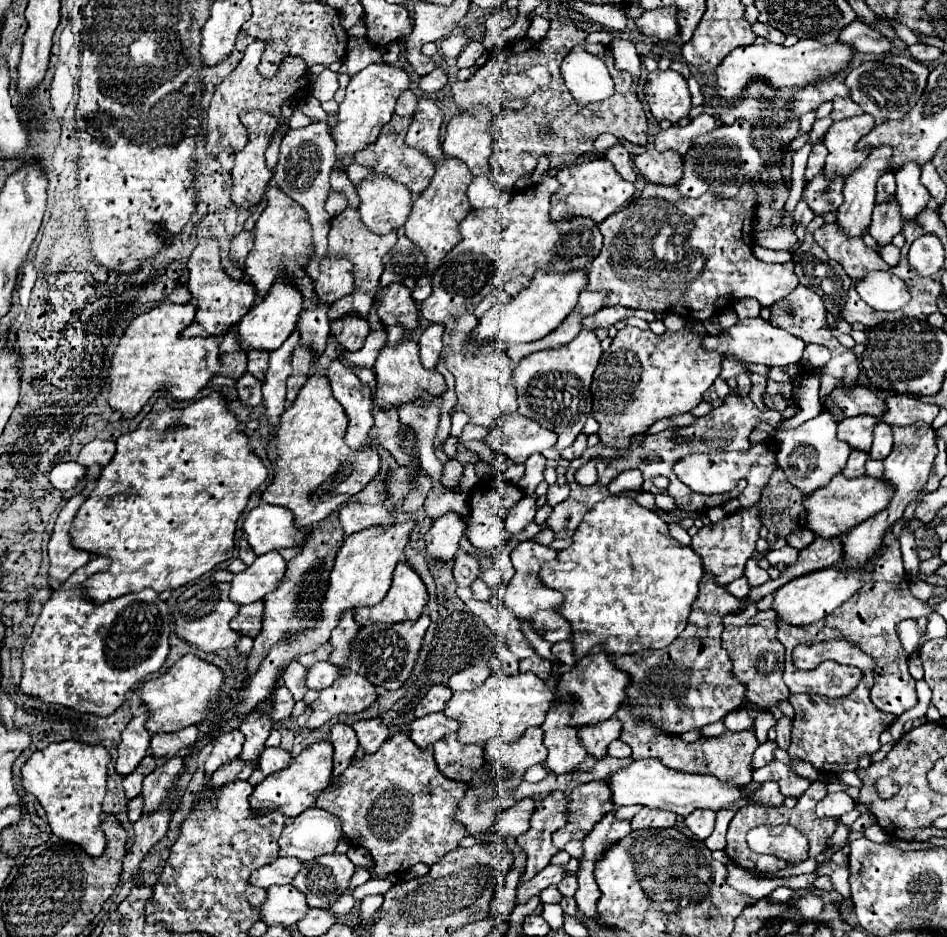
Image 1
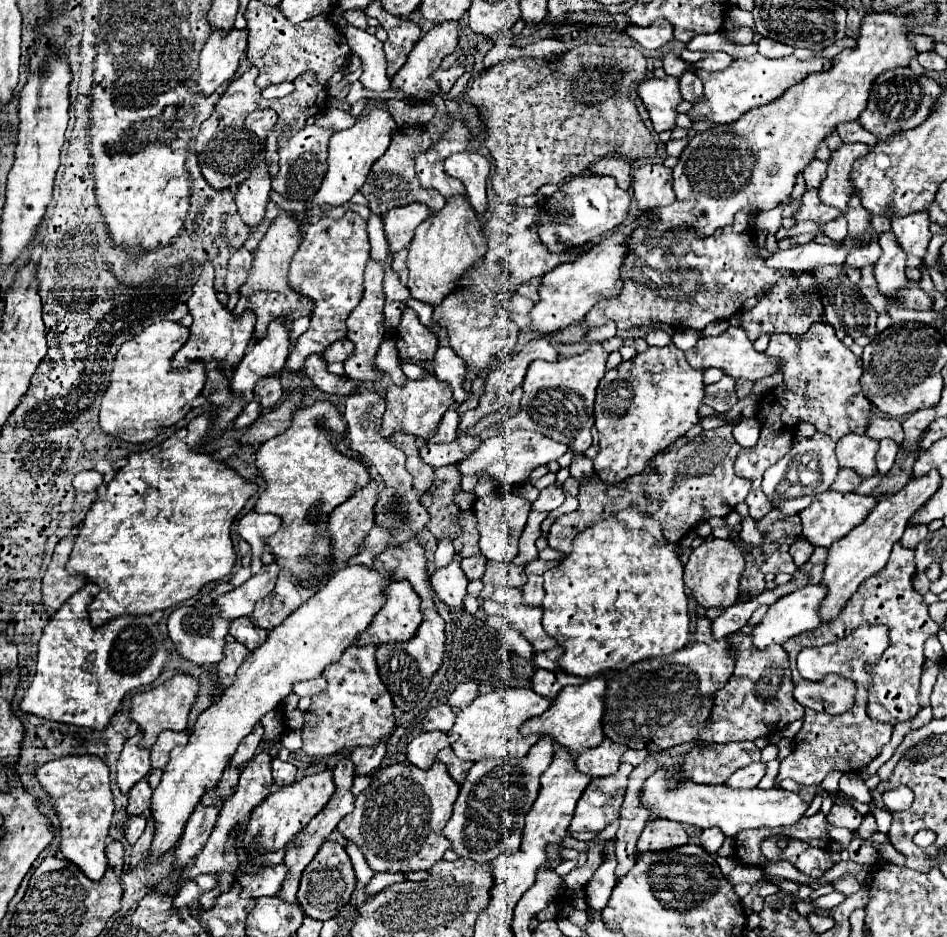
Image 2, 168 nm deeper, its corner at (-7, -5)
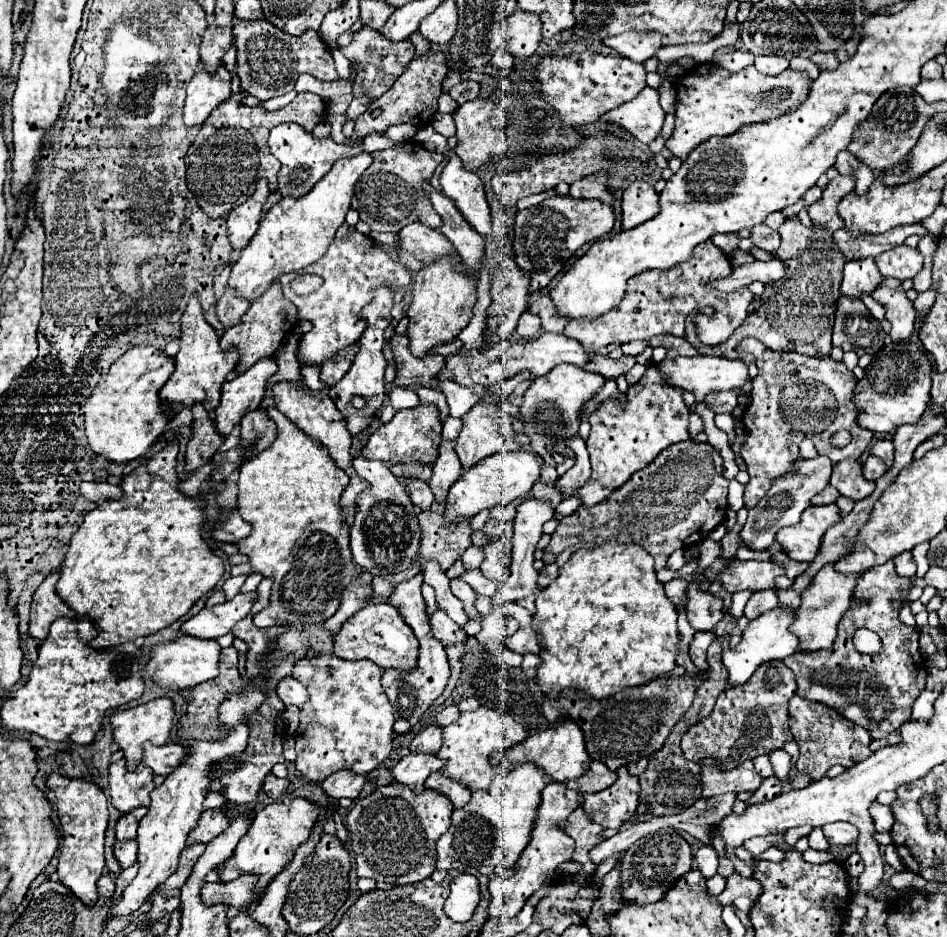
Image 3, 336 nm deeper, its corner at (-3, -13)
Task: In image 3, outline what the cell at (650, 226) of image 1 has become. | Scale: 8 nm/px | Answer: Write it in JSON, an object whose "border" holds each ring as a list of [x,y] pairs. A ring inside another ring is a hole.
{"border":[[[709,240],[705,244],[699,244],[687,262],[681,262],[671,270],[637,274],[635,278],[631,278],[631,282],[627,282],[625,298],[619,302],[619,306],[615,306],[613,310],[591,322],[569,322],[563,334],[575,338],[583,346],[595,348],[603,348],[613,342],[623,344],[631,340],[649,340],[659,334],[685,336],[685,318],[693,310],[705,306],[713,306],[717,314],[731,314],[731,310],[747,310],[747,306],[753,300],[749,288],[741,288],[733,294],[721,294],[709,286],[711,280],[723,278],[729,272],[731,272],[729,258]]]}

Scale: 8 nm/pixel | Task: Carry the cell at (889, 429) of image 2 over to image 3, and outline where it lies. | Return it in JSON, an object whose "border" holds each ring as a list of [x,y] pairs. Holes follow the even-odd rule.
{"border":[[[877,440],[871,448],[871,454],[883,458],[883,462],[887,464],[887,470],[889,470],[889,466],[893,462],[893,442],[891,440]]]}

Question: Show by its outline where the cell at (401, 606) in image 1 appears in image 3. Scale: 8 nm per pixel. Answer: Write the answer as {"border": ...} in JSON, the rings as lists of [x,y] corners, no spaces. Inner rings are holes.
{"border":[[[367,604],[355,612],[335,636],[335,656],[343,660],[371,660],[381,668],[395,668],[403,672],[415,670],[419,642],[413,630],[403,622],[403,616],[393,604]]]}

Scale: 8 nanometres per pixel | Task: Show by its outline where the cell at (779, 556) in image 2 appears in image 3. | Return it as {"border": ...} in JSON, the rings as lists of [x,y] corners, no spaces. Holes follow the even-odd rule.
{"border":[[[733,560],[719,572],[721,586],[727,592],[739,592],[739,590],[775,590],[775,578],[785,574],[785,570],[773,562],[761,562],[761,560]]]}

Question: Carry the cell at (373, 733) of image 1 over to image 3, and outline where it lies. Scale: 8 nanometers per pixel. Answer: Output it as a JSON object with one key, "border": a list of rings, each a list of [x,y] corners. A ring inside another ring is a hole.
{"border":[[[341,770],[341,772],[335,772],[329,778],[325,778],[319,786],[333,800],[339,800],[339,798],[351,798],[351,800],[355,800],[359,796],[363,784],[365,784],[365,776]]]}

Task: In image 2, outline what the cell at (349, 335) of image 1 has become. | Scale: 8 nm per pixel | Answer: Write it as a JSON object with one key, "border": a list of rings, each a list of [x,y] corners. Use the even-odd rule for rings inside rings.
{"border":[[[333,342],[325,352],[325,360],[327,362],[345,362],[347,356],[351,356],[355,352],[353,342]]]}

